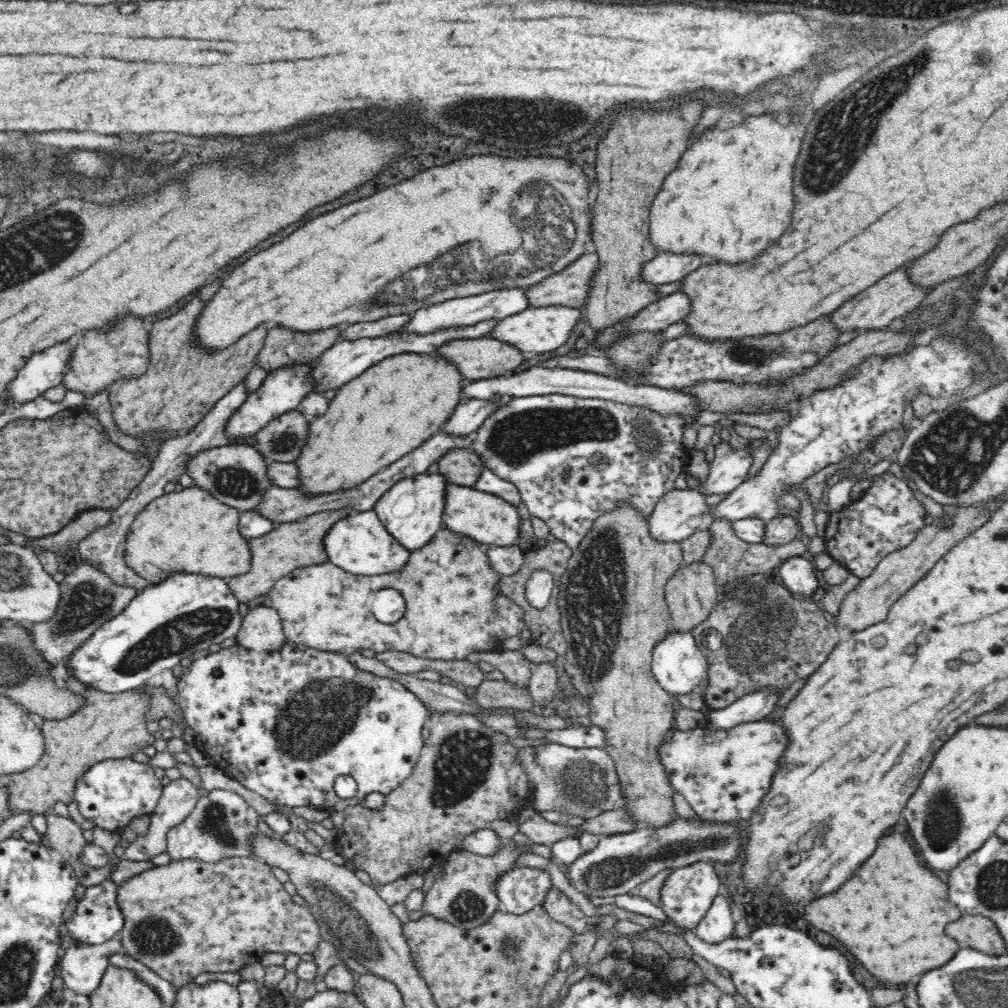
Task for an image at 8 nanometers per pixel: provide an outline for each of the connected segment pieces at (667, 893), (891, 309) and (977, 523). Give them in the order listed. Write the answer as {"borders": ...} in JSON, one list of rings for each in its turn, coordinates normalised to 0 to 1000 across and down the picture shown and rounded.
{"borders":[[[[692,854],[691,856],[669,862],[663,869],[655,883],[657,901],[670,919],[680,922],[688,922],[694,913],[700,909],[708,892],[716,885],[712,866],[704,856]]],[[[899,264],[889,267],[887,270],[880,272],[869,282],[861,285],[859,288],[846,294],[840,301],[832,304],[825,312],[823,318],[827,320],[827,326],[831,331],[851,327],[851,329],[870,328],[879,326],[885,317],[897,315],[901,311],[911,305],[919,289],[899,275]]],[[[977,501],[950,503],[948,511],[944,514],[943,522],[934,519],[917,521],[910,528],[906,539],[880,550],[869,562],[865,571],[853,575],[851,581],[837,591],[833,606],[826,613],[829,623],[839,623],[848,628],[879,615],[883,603],[890,595],[900,589],[910,577],[916,575],[943,544],[975,523],[982,511],[982,506]]]]}

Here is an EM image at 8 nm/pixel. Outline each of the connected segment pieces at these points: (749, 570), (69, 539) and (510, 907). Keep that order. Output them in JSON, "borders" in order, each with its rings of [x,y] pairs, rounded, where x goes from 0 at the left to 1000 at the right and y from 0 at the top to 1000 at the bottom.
{"borders":[[[[708,516],[703,524],[706,536],[704,536],[704,540],[697,550],[696,559],[706,563],[710,580],[714,582],[718,582],[734,573],[740,574],[746,571],[761,570],[763,567],[769,566],[777,556],[796,552],[798,546],[800,546],[798,538],[789,534],[782,540],[771,543],[764,543],[758,539],[738,539],[736,535],[730,534],[728,527],[726,527],[726,521],[722,517]]],[[[95,504],[80,508],[69,520],[63,521],[54,530],[42,534],[26,533],[22,543],[28,543],[36,549],[52,548],[62,554],[69,546],[77,544],[91,527],[107,522],[113,507],[110,504]]],[[[522,859],[500,866],[490,877],[494,888],[494,903],[519,908],[538,898],[546,882],[550,880],[545,863]]]]}

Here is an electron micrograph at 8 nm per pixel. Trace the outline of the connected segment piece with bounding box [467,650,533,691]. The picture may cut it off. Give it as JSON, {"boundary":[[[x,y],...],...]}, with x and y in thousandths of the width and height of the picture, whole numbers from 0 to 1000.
{"boundary":[[[494,645],[488,647],[471,647],[463,651],[467,658],[476,656],[487,658],[500,670],[500,675],[508,678],[510,682],[524,684],[528,671],[528,658],[518,651],[516,647],[500,647]]]}

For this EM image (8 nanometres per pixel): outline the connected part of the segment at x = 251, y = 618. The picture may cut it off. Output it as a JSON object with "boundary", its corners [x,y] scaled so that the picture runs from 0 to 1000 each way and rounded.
{"boundary":[[[254,602],[242,611],[233,629],[234,640],[251,647],[278,647],[286,637],[281,620],[271,603]]]}

